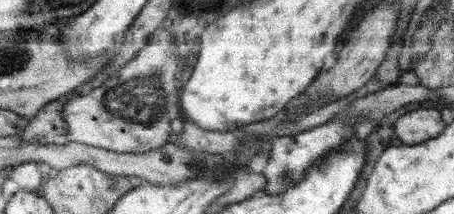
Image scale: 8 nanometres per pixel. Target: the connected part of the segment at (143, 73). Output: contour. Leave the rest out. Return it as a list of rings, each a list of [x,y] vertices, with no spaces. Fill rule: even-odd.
[[[159,29],[150,38],[147,46],[142,48],[133,60],[123,64],[121,70],[113,73],[101,86],[93,88],[87,94],[75,96],[63,104],[61,115],[67,121],[68,128],[65,134],[55,136],[52,143],[80,143],[115,153],[147,153],[159,149],[168,142],[172,134],[171,120],[180,116],[175,74],[181,59],[178,56],[174,35],[169,30]]]

